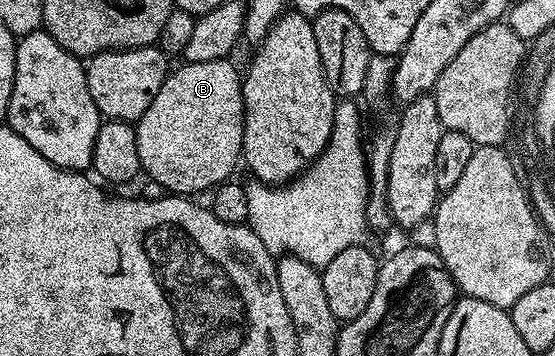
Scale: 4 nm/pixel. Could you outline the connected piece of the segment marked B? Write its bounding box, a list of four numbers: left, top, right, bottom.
[134,59,244,195]

